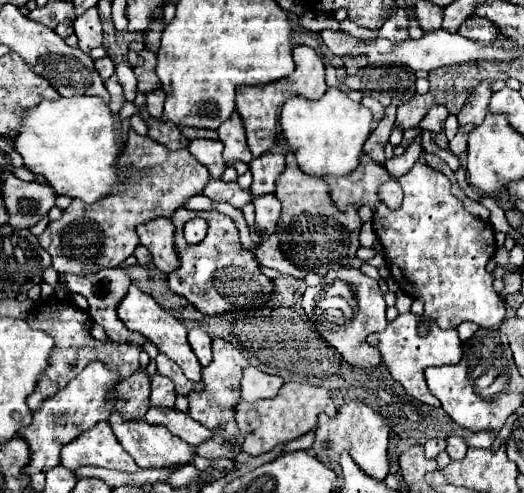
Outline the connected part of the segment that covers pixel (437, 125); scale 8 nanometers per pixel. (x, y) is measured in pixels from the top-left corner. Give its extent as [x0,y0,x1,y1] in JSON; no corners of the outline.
[419,106,449,134]

